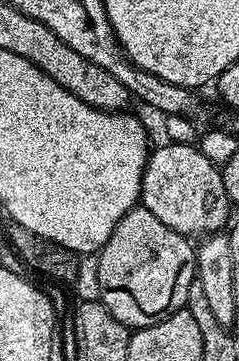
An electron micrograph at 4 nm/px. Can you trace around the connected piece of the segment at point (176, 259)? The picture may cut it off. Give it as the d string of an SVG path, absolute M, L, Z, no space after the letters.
M130 209L97 254L102 304L131 330L160 323L177 309L186 308L190 285L196 280L196 249L190 241L187 234L164 227L152 211Z

